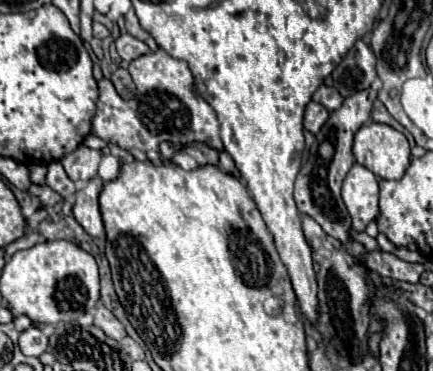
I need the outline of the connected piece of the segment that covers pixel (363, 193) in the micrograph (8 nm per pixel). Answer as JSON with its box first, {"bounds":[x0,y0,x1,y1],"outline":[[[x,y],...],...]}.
{"bounds":[342,163,380,231],"outline":[[[354,163],[342,185],[342,199],[352,217],[352,231],[366,231],[368,223],[380,217],[378,177],[364,165]]]}

